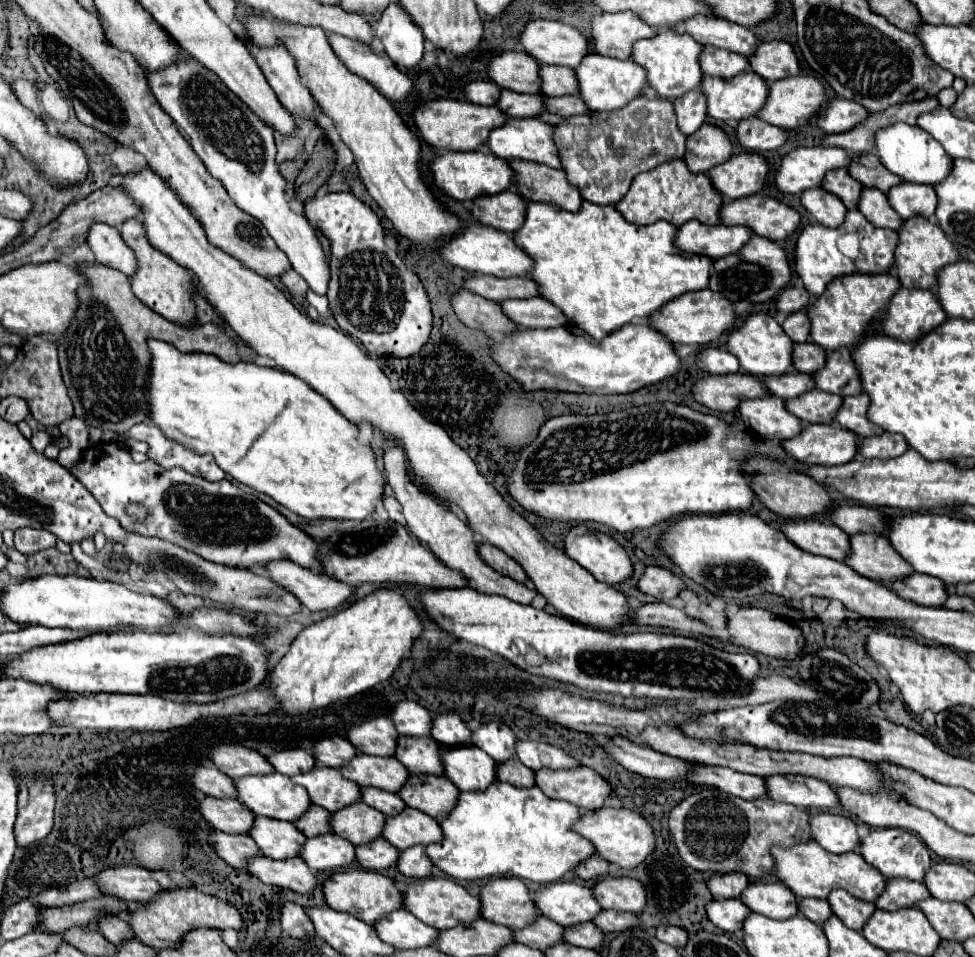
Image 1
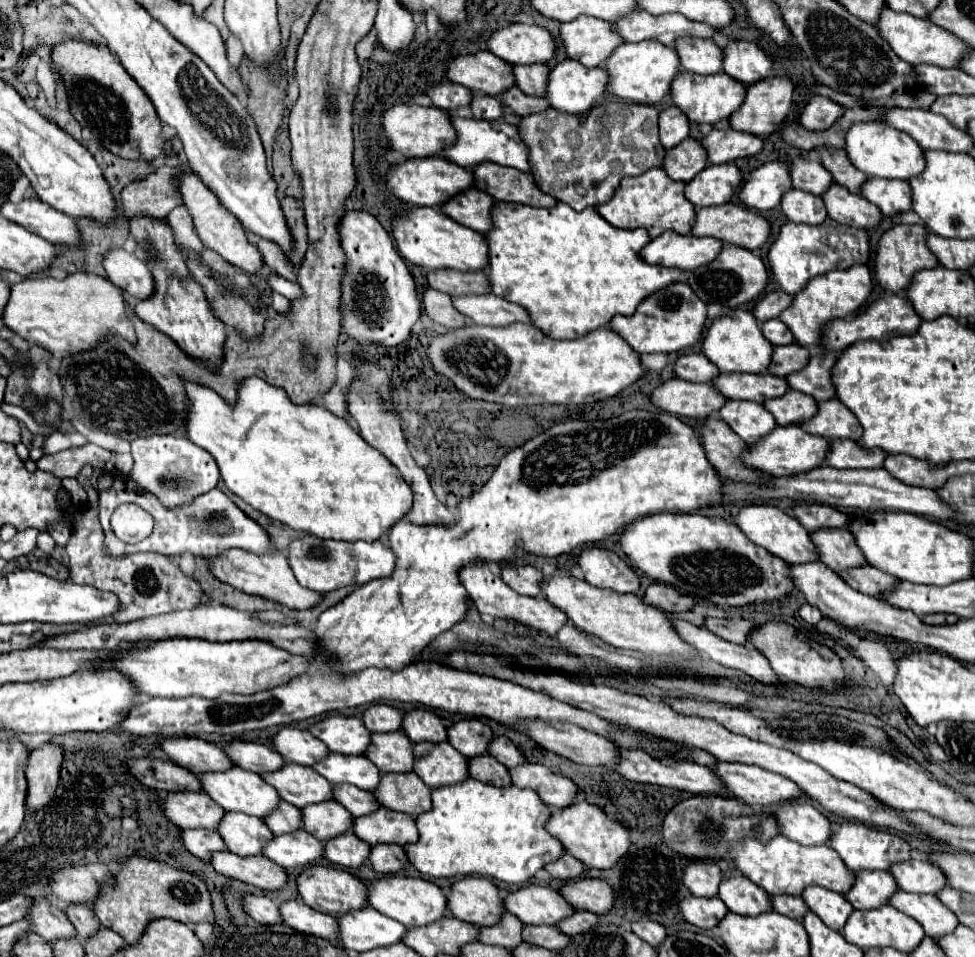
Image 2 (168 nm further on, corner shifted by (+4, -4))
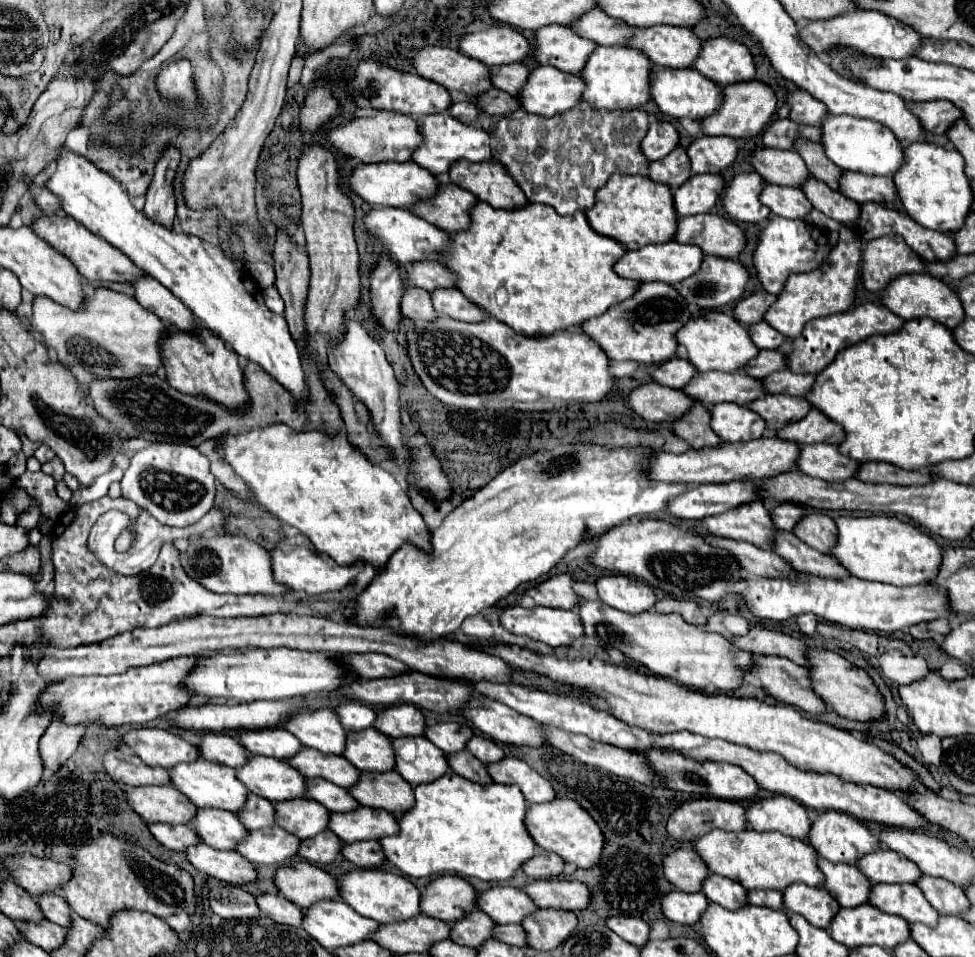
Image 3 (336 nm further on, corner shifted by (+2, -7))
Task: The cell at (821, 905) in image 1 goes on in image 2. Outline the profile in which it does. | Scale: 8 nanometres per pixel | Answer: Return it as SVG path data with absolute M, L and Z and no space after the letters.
M772 896L770 904L772 904L772 910L776 910L778 914L796 918L798 922L802 922L802 916L808 912L808 908L800 896Z

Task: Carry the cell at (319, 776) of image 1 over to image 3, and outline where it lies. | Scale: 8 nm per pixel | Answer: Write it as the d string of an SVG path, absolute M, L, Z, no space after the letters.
M252 757L244 767L236 769L238 779L250 787L254 795L260 795L272 803L306 797L306 777L290 763L270 757Z

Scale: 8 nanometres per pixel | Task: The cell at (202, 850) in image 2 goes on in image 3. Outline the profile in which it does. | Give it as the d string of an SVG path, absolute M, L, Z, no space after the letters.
M148 823L152 835L174 851L186 851L190 845L198 845L198 833L186 825L168 825L168 823Z

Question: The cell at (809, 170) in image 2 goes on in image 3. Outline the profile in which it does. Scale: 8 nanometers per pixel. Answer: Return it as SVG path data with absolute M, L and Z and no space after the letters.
M760 149L750 157L754 169L768 181L786 187L802 187L810 179L804 159L796 151Z

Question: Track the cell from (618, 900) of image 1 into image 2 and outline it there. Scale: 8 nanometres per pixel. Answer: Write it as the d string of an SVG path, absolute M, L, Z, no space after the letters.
M582 878L582 880L564 882L560 894L566 898L568 904L572 904L574 910L606 914L614 906L614 892L608 884L604 884L604 880Z

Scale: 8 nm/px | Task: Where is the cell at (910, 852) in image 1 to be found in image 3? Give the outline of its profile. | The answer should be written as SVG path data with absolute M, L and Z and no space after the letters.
M824 811L822 815L818 815L818 819L812 823L808 843L814 845L814 849L818 851L820 857L824 857L832 863L856 863L864 855L880 849L878 837L872 835L870 829L862 821L858 821L846 813L838 813L838 811Z

